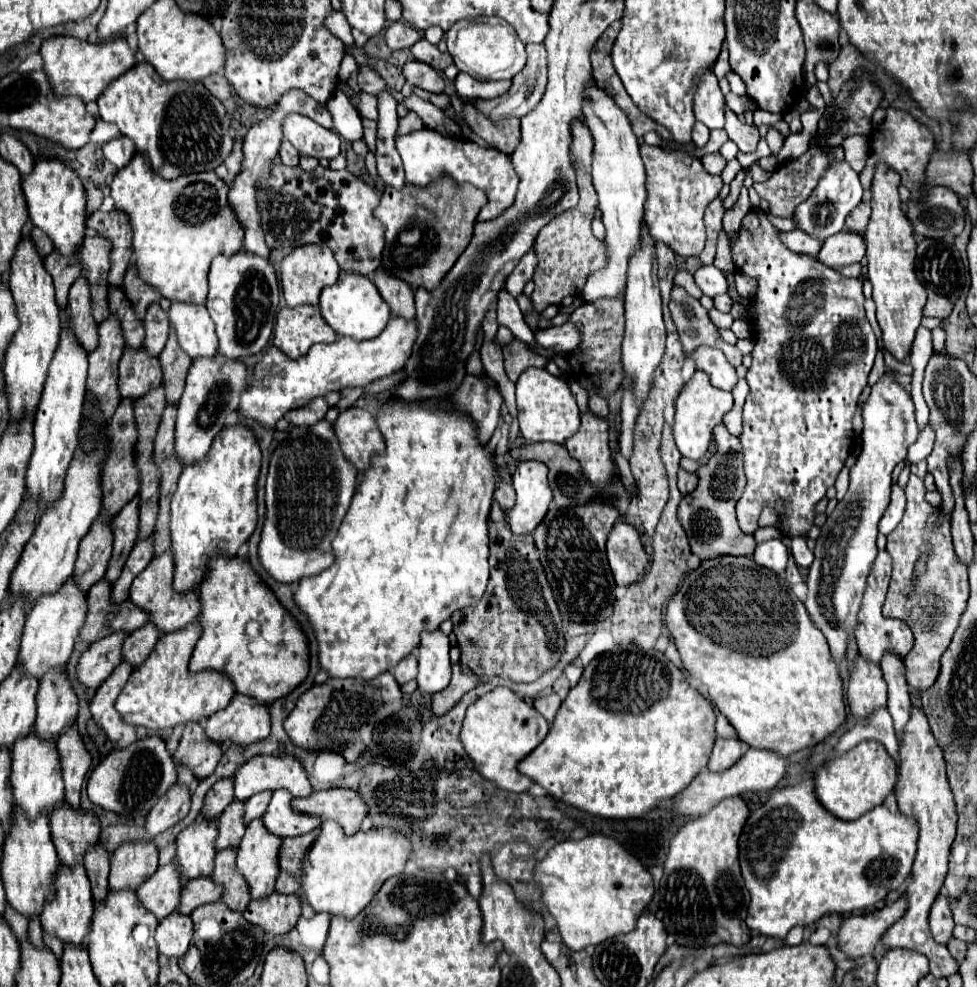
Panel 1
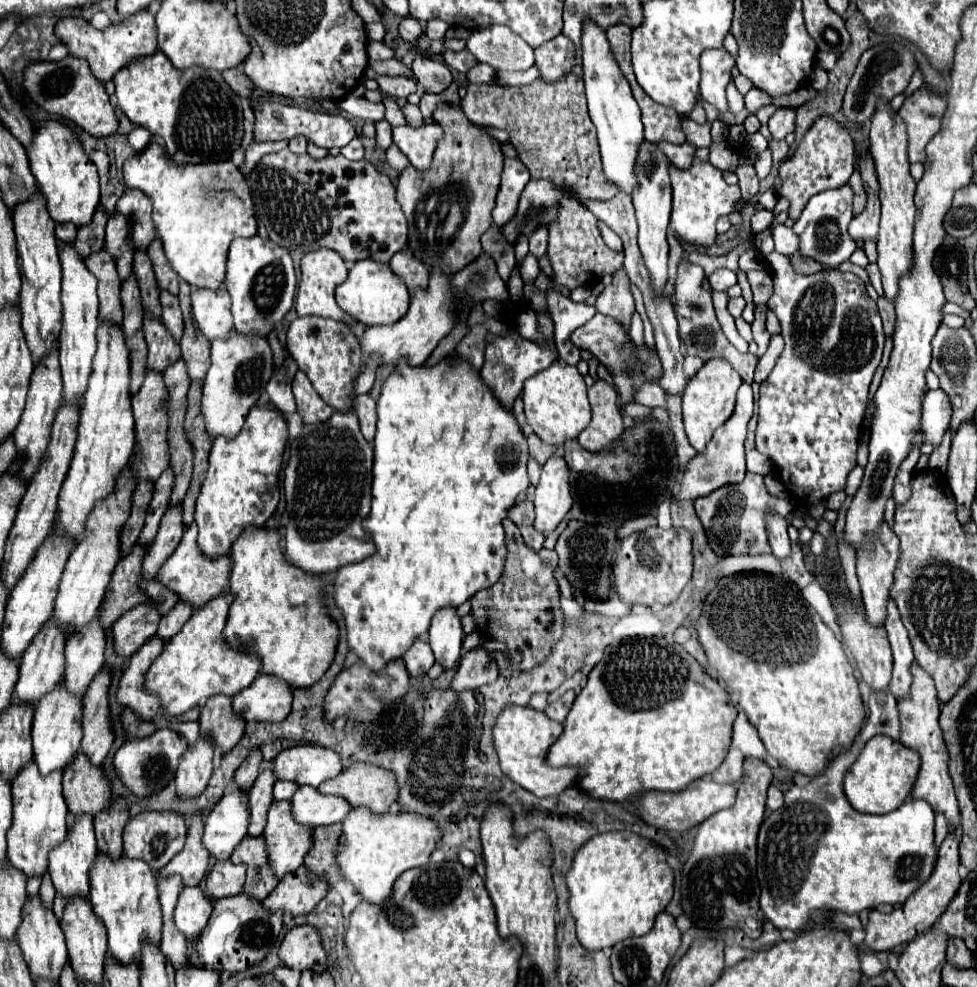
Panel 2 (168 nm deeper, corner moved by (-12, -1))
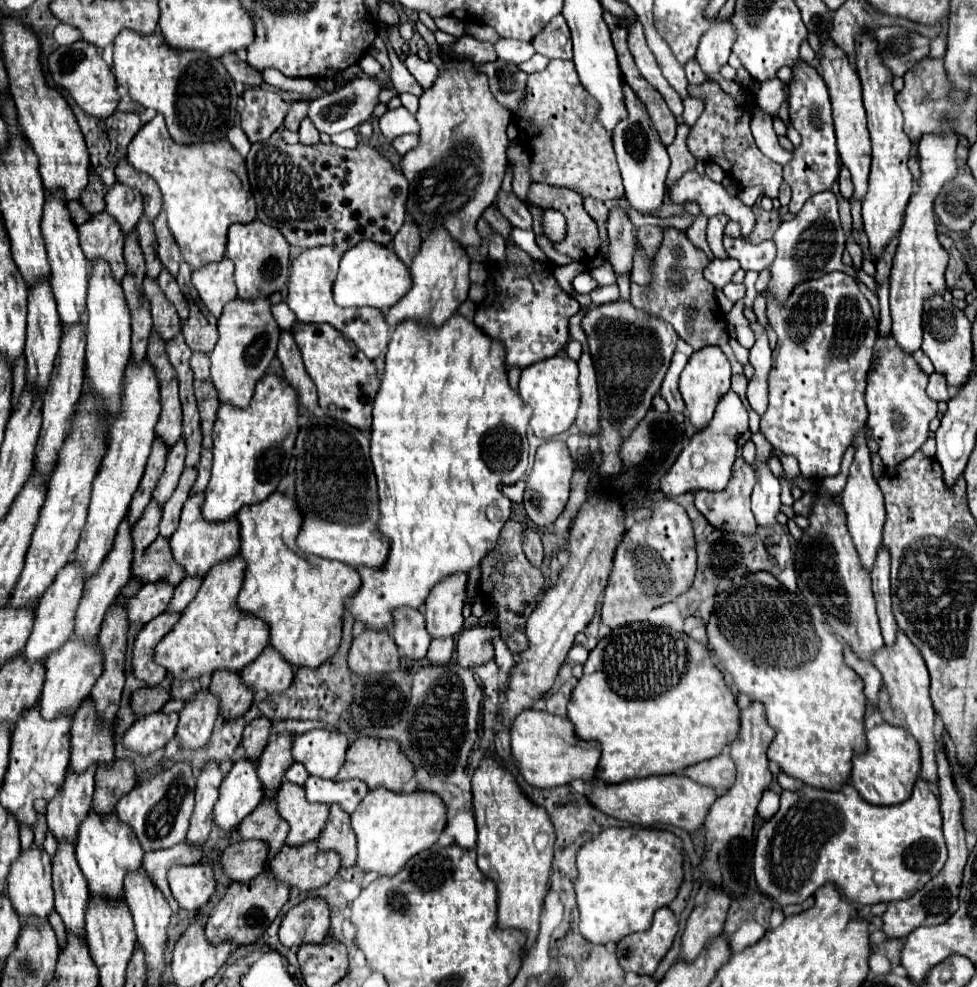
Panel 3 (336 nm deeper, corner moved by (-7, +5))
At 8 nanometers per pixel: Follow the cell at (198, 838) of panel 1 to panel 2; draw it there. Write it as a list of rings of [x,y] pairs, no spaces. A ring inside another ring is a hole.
[[[240,788],[226,792],[206,814],[202,844],[216,860],[228,860],[232,850],[248,834],[248,794]]]

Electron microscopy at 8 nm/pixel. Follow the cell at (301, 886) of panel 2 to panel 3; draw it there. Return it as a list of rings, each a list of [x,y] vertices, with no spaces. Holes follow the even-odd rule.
[[[315,842],[301,848],[283,846],[281,852],[271,860],[269,872],[277,882],[285,882],[299,892],[313,892],[329,884],[339,868],[341,858],[335,852],[317,850]]]

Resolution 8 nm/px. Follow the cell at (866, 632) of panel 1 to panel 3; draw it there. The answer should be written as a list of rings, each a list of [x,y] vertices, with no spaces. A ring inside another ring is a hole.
[[[863,430],[855,436],[853,444],[855,444],[857,452],[855,452],[855,458],[851,464],[851,474],[847,478],[847,486],[841,494],[841,506],[847,514],[847,528],[853,538],[853,544],[857,548],[859,560],[861,560],[863,568],[867,572],[871,572],[875,558],[877,558],[877,552],[883,542],[881,536],[883,536],[883,526],[885,526],[885,506],[883,506],[883,494],[879,490],[879,484],[873,480],[873,474],[871,474],[871,458],[869,458],[871,452],[867,448],[867,440],[863,436]]]

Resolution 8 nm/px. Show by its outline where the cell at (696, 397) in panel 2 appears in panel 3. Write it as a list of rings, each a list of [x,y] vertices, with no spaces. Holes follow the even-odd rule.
[[[701,348],[689,358],[685,370],[681,372],[679,390],[687,408],[687,418],[697,430],[703,430],[711,422],[719,398],[727,394],[729,388],[731,388],[731,366],[721,348]]]

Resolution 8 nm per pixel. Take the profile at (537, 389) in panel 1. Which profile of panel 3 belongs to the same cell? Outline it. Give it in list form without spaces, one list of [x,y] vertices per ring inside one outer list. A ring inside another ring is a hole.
[[[553,356],[553,358],[541,360],[521,370],[519,396],[533,408],[531,428],[537,438],[547,440],[555,434],[565,432],[575,422],[577,408],[581,402],[581,390],[579,390],[577,376],[579,376],[577,362],[571,360],[569,356]]]

